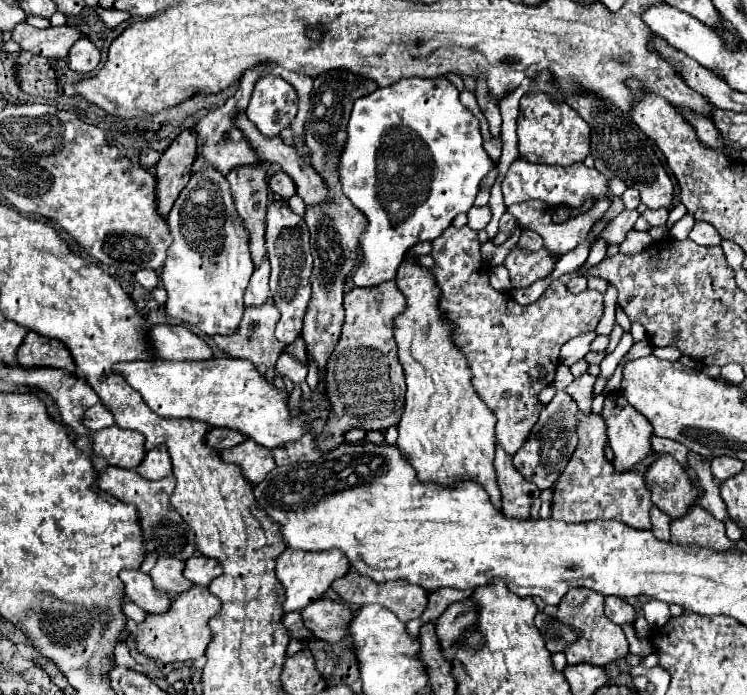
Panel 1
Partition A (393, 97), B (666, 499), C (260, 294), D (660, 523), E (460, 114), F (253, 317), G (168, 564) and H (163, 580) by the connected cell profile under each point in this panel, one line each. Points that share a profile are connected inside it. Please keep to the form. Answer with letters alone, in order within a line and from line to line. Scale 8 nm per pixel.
A E
B
C
D
F
G H

